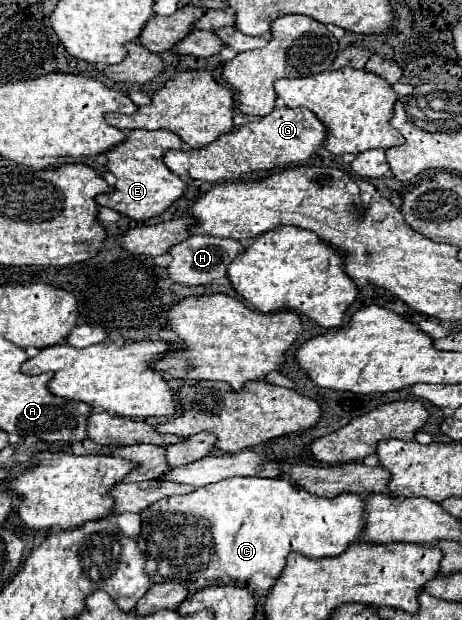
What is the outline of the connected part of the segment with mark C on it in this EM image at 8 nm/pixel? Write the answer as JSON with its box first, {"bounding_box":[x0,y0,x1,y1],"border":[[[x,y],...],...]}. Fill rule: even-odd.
{"bounding_box":[140,478,364,592],"border":[[[226,478],[202,486],[190,494],[168,496],[140,512],[140,548],[146,556],[158,562],[158,574],[174,580],[192,592],[198,590],[198,578],[216,582],[222,578],[244,582],[256,572],[276,578],[290,552],[300,552],[310,558],[336,556],[362,536],[364,528],[364,502],[358,494],[338,494],[338,498],[322,498],[306,492],[304,488],[282,478]]]}

